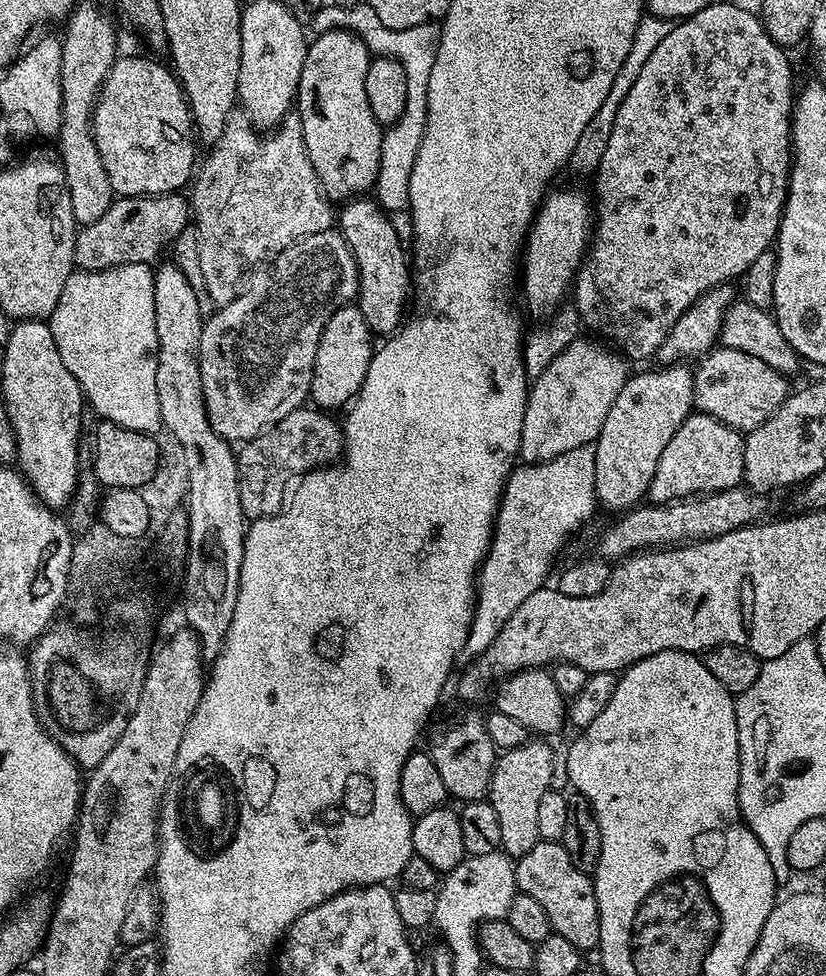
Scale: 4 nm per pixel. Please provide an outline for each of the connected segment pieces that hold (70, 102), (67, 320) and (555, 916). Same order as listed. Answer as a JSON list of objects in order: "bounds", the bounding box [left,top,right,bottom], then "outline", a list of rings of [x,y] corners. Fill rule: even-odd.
[{"bounds":[58,2,118,226],"outline":[[[80,2],[72,9],[66,27],[62,32],[62,122],[58,159],[64,165],[66,186],[70,190],[70,210],[77,225],[83,226],[98,222],[110,210],[114,199],[110,178],[92,133],[92,111],[96,109],[100,87],[118,59],[116,24],[98,5]]]},{"bounds":[46,264,161,433],"outline":[[[123,264],[113,268],[103,268],[97,272],[73,270],[70,278],[66,278],[66,286],[62,286],[62,294],[58,298],[58,306],[54,306],[52,315],[46,320],[50,334],[54,338],[54,346],[58,346],[58,354],[62,354],[62,362],[74,374],[74,378],[84,391],[87,407],[97,412],[100,420],[109,420],[118,426],[126,426],[130,430],[155,433],[161,427],[160,411],[158,410],[158,326],[154,314],[154,272],[146,264]]]},{"bounds":[514,840,600,950],"outline":[[[539,840],[534,850],[519,857],[514,865],[517,889],[523,895],[534,898],[534,902],[546,910],[546,918],[550,918],[550,926],[555,935],[566,938],[566,942],[581,950],[595,949],[599,945],[600,919],[593,877],[574,866],[563,843]]]}]

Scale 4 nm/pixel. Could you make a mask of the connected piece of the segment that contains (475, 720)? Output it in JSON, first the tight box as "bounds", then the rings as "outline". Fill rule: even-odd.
{"bounds":[430,715,498,802],"outline":[[[479,715],[460,716],[453,724],[446,725],[433,738],[430,755],[434,766],[438,766],[438,774],[442,782],[446,782],[446,790],[453,801],[467,802],[487,797],[498,749],[494,742],[490,742],[490,734]]]}

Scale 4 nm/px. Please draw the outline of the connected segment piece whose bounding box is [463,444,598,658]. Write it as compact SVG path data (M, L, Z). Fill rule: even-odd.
M592 444L578 446L568 450L560 457L540 463L525 463L512 469L504 483L504 493L500 496L500 508L494 517L492 529L492 545L484 555L484 563L480 566L476 581L476 609L472 615L472 625L464 643L463 655L475 658L484 652L498 638L498 630L506 626L506 620L530 594L545 587L548 571L560 552L560 547L587 522L592 511L597 511L596 491L594 490L594 454Z

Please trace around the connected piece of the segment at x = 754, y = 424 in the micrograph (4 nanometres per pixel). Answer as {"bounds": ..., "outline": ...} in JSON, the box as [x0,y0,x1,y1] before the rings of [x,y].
{"bounds":[694,346,790,434],"outline":[[[717,346],[697,364],[700,365],[694,368],[695,411],[718,418],[718,422],[741,434],[762,426],[762,422],[769,420],[790,394],[789,377],[774,370],[774,366],[766,366],[766,362],[762,362],[762,358],[754,358],[754,354],[742,354],[742,350]]]}

